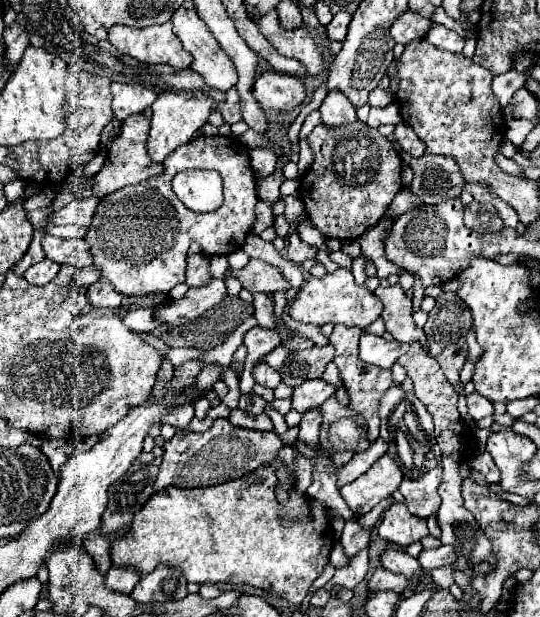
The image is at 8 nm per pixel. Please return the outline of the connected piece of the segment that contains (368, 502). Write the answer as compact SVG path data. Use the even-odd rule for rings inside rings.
M385 454L365 474L343 486L341 496L355 516L363 516L383 498L391 496L399 488L399 482L403 482L403 472L397 462Z

